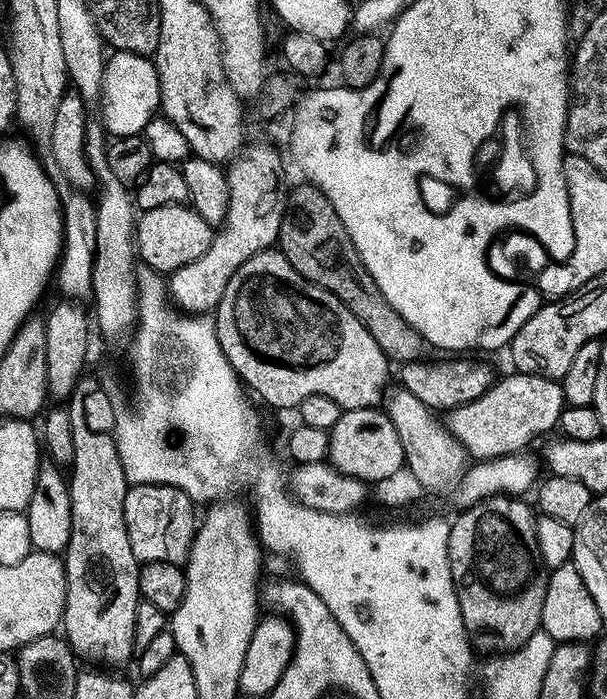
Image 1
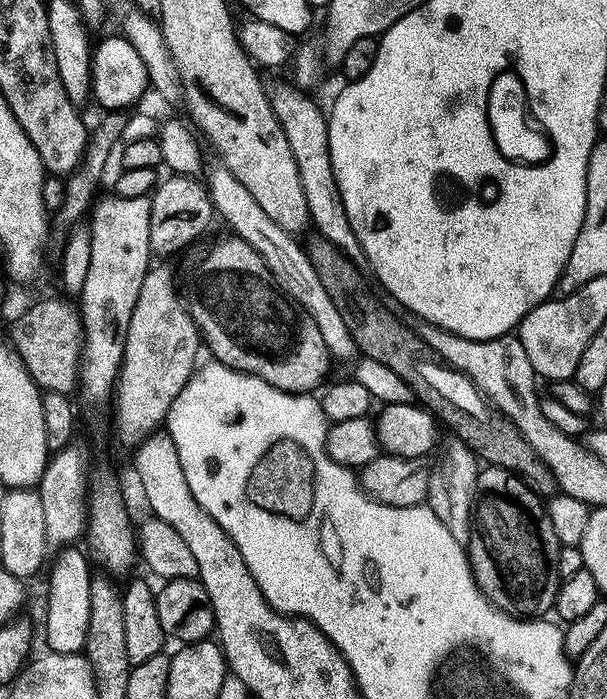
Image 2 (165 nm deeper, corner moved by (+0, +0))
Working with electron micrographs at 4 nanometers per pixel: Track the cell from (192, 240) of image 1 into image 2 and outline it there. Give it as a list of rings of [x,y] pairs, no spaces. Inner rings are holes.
[[[175,174],[157,183],[150,199],[150,246],[157,257],[172,256],[188,248],[214,219],[214,209],[207,187],[197,177]]]

